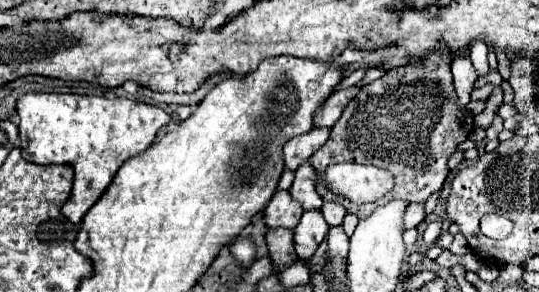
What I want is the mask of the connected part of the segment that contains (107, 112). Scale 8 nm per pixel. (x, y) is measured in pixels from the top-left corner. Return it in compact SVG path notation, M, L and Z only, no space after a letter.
M26 92L16 100L16 112L20 116L18 130L20 130L20 142L22 142L20 146L22 146L24 160L34 164L74 166L72 196L62 208L62 214L74 224L78 224L84 218L84 214L90 210L90 206L94 206L96 200L104 194L118 168L128 158L142 154L156 140L158 130L172 120L164 110L144 102L134 102L124 98L108 100L104 96L80 96L80 94L56 94L56 92Z

